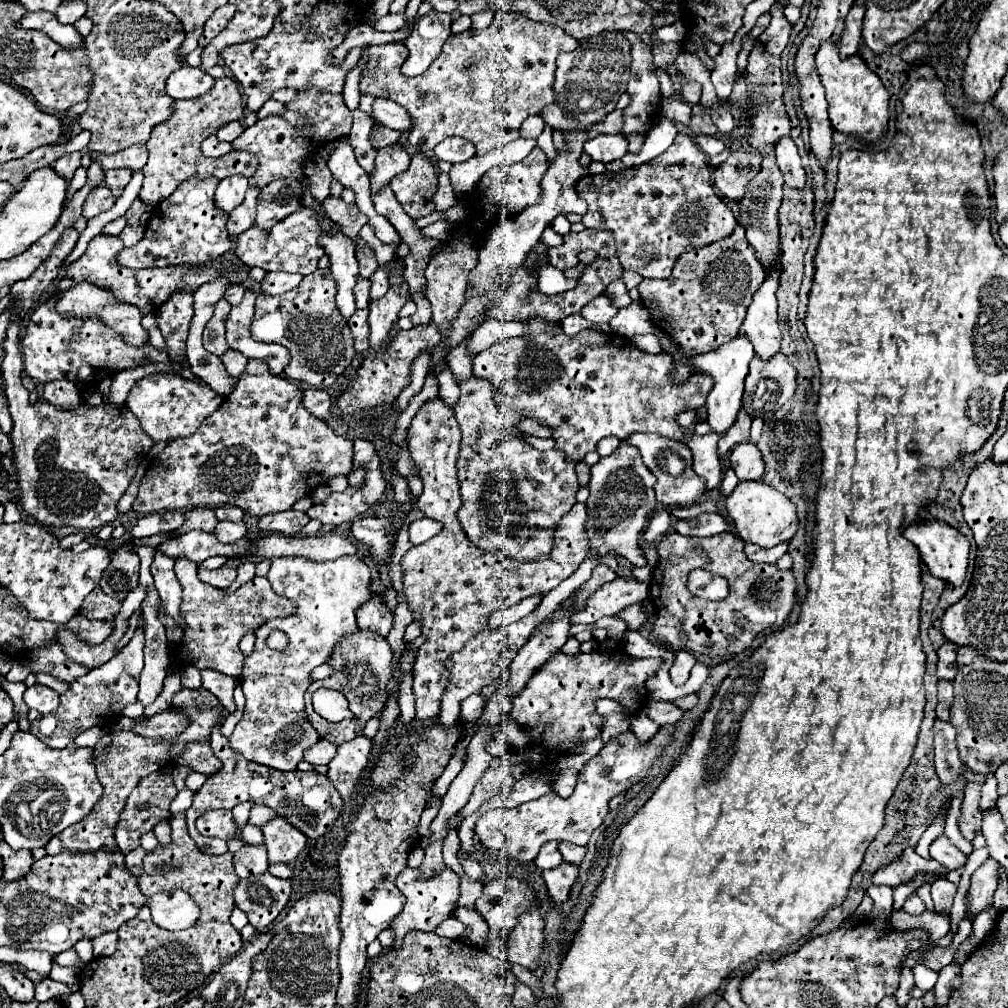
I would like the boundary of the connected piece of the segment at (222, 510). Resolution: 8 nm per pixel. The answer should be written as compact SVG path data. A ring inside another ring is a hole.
M230 504L218 506L214 512L216 512L216 518L218 518L218 520L228 520L228 522L238 522L238 520L242 520L242 516L244 516L244 512L242 512L240 508L230 506Z

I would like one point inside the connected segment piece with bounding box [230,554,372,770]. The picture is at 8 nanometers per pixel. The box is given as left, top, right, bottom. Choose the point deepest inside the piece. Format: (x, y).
(274, 731)

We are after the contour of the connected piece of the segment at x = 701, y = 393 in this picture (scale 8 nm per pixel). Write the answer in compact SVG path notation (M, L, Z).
M528 320L528 336L522 338L506 338L502 342L492 344L488 350L476 354L474 374L492 380L496 388L496 402L516 406L516 410L524 412L528 418L536 418L540 424L552 428L552 438L556 440L556 448L562 450L574 462L582 460L584 454L596 450L598 440L606 436L616 436L624 440L634 432L656 432L666 438L676 438L694 452L694 472L706 478L708 490L714 490L722 482L722 466L716 454L716 442L720 436L686 436L680 432L676 422L676 414L684 410L692 410L706 402L706 396L712 388L712 378L706 374L694 374L686 382L674 382L674 358L670 354L648 356L640 352L628 338L616 336L614 332L598 332L598 330L582 330L576 336L566 336L560 328L552 328L548 320Z

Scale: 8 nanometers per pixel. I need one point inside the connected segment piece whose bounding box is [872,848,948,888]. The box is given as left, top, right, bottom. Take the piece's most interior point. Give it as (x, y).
(902, 869)

